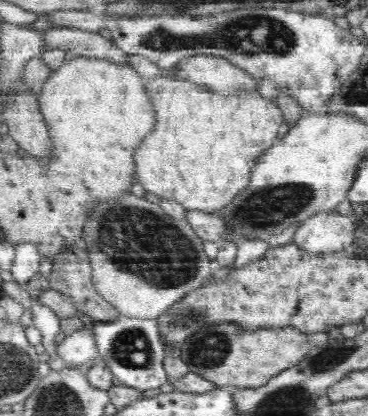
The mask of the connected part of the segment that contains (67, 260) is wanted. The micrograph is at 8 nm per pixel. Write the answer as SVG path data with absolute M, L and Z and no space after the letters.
M73 246L67 248L52 260L52 272L47 276L51 289L59 291L71 298L71 303L79 315L88 322L109 322L117 319L120 314L117 309L109 304L96 290L92 281L92 267L88 252L85 249Z

